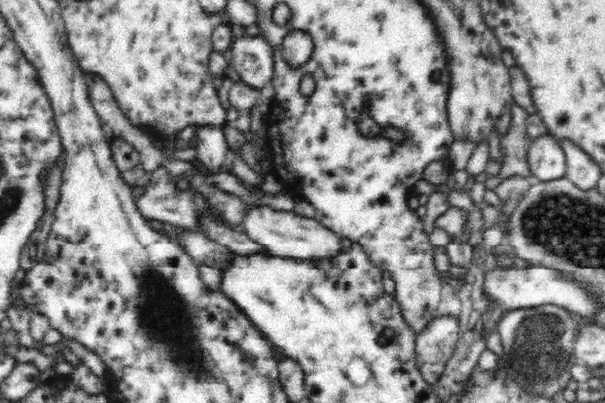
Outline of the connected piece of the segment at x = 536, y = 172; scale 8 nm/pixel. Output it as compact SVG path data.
M551 135L531 139L526 159L534 181L556 180L566 174L565 154Z

